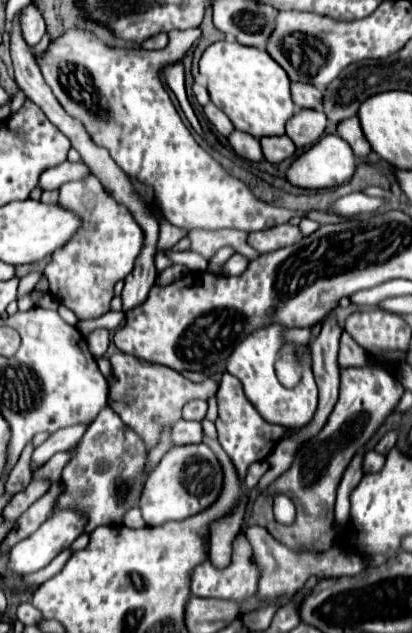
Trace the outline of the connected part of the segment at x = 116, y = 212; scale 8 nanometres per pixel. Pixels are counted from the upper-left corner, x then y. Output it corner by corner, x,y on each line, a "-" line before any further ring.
95,176
63,184
59,188
59,204
77,212
85,224
81,224
81,232
77,232
65,248
57,248
45,266
45,276
51,284
49,292
55,300
73,310
79,320
99,318
109,312
115,282
123,280
133,270
135,258
143,246
143,230
137,226
131,212
103,190

